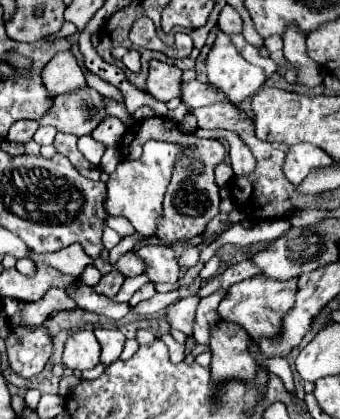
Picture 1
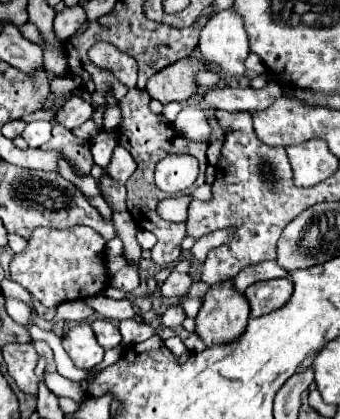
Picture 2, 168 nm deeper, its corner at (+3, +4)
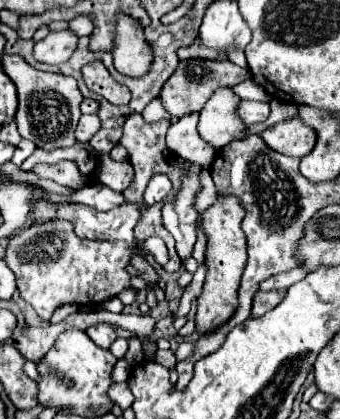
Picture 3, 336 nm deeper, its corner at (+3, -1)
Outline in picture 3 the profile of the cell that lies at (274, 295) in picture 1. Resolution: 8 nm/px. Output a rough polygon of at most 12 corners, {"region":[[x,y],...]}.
{"region":[[259,290],[253,318],[263,316],[285,298],[285,290]]}

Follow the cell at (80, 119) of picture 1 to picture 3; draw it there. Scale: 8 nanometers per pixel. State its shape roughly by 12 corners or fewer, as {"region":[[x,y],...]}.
{"region":[[81,116],[77,140],[89,142],[101,128],[99,116]]}

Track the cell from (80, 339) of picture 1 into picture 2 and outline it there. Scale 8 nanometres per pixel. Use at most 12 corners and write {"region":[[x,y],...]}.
{"region":[[89,323],[63,335],[63,347],[79,369],[103,361]]}

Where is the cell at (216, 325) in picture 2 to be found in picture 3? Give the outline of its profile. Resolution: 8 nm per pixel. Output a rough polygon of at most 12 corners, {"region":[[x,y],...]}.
{"region":[[237,196],[201,212],[207,276],[197,330],[219,328],[237,308],[247,262]]}

